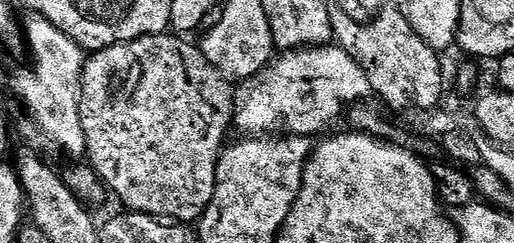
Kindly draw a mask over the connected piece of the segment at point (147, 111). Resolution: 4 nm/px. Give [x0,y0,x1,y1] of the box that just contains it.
[80,34,238,222]

